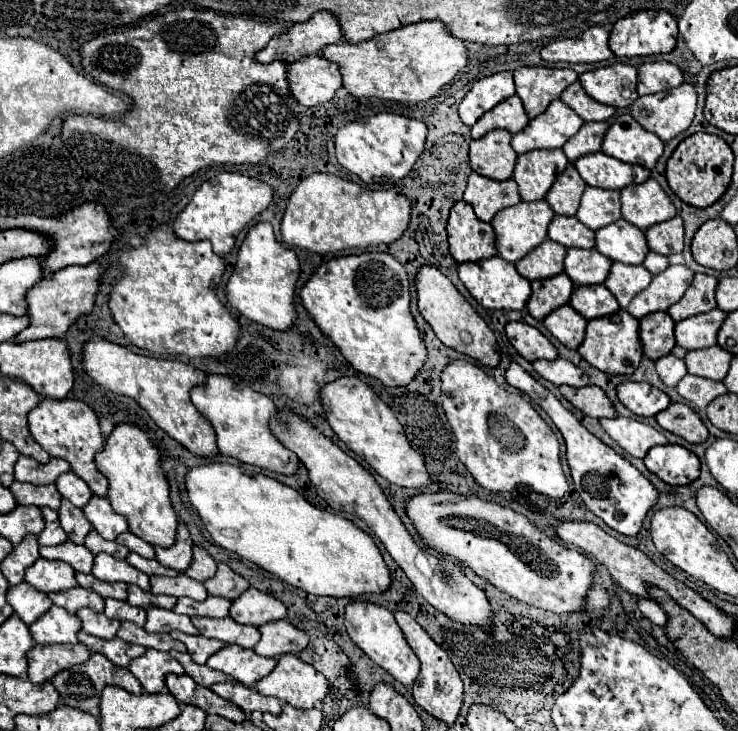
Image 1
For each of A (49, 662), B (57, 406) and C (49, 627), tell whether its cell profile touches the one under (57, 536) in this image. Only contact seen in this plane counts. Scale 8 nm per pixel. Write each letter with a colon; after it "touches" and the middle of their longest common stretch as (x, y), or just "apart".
A: apart
B: apart
C: apart

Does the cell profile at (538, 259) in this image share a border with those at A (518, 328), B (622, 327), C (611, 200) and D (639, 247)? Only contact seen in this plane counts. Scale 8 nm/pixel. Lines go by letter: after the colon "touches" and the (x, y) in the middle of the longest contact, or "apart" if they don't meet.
A: apart
B: apart
C: apart
D: apart

